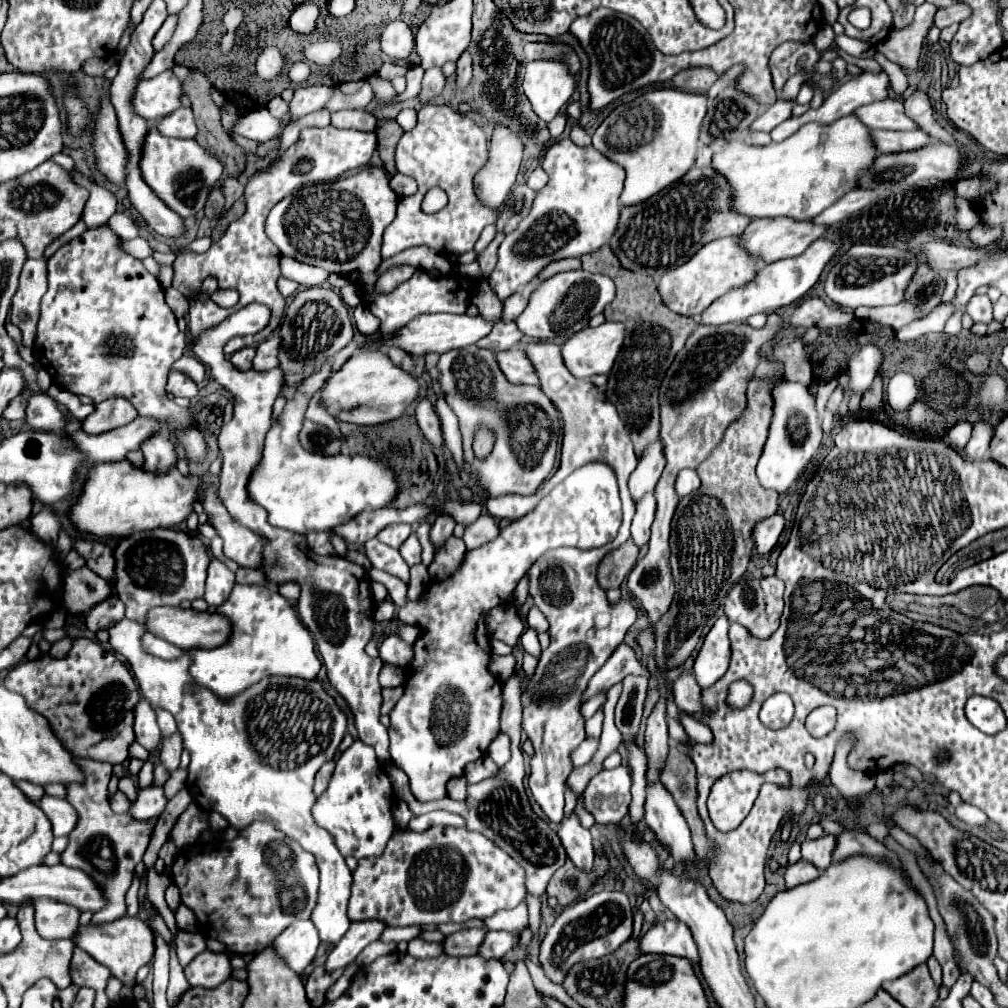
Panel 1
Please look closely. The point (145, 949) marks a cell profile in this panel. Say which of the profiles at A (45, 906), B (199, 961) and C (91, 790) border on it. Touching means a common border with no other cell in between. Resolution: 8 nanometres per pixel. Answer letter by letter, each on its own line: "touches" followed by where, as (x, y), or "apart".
A: touches (75, 932)
B: apart
C: touches (108, 922)

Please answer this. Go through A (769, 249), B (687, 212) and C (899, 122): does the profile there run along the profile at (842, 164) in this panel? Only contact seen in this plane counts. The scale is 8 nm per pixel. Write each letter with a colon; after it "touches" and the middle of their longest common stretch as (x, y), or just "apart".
A: touches (781, 216)
B: touches (731, 194)
C: touches (861, 121)

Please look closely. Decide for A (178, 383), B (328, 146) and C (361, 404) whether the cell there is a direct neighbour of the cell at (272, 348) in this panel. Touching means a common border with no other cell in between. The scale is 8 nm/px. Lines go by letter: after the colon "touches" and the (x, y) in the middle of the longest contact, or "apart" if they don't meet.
A: apart
B: touches (267, 337)
C: apart

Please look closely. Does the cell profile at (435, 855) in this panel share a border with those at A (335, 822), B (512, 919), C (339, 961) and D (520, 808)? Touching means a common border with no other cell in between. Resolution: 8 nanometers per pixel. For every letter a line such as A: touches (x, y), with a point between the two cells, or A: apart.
A: touches (383, 849)
B: touches (504, 909)
C: touches (371, 919)
D: touches (504, 851)

